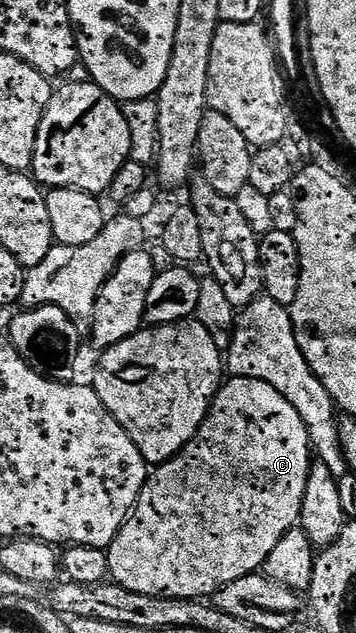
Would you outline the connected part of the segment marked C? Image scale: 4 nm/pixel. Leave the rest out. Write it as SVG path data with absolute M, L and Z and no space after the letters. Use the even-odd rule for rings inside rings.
M231 377L224 380L219 386L219 392L211 400L211 408L207 410L207 417L195 433L194 439L178 455L170 457L165 464L158 466L148 476L130 517L113 539L113 543L107 546L105 552L110 580L129 592L145 596L207 599L221 587L233 583L233 579L241 579L250 573L260 572L265 559L269 557L269 551L273 551L273 547L277 547L283 536L299 524L301 499L305 499L305 483L309 479L312 464L313 450L309 431L301 415L297 415L293 405L283 395L261 379Z

